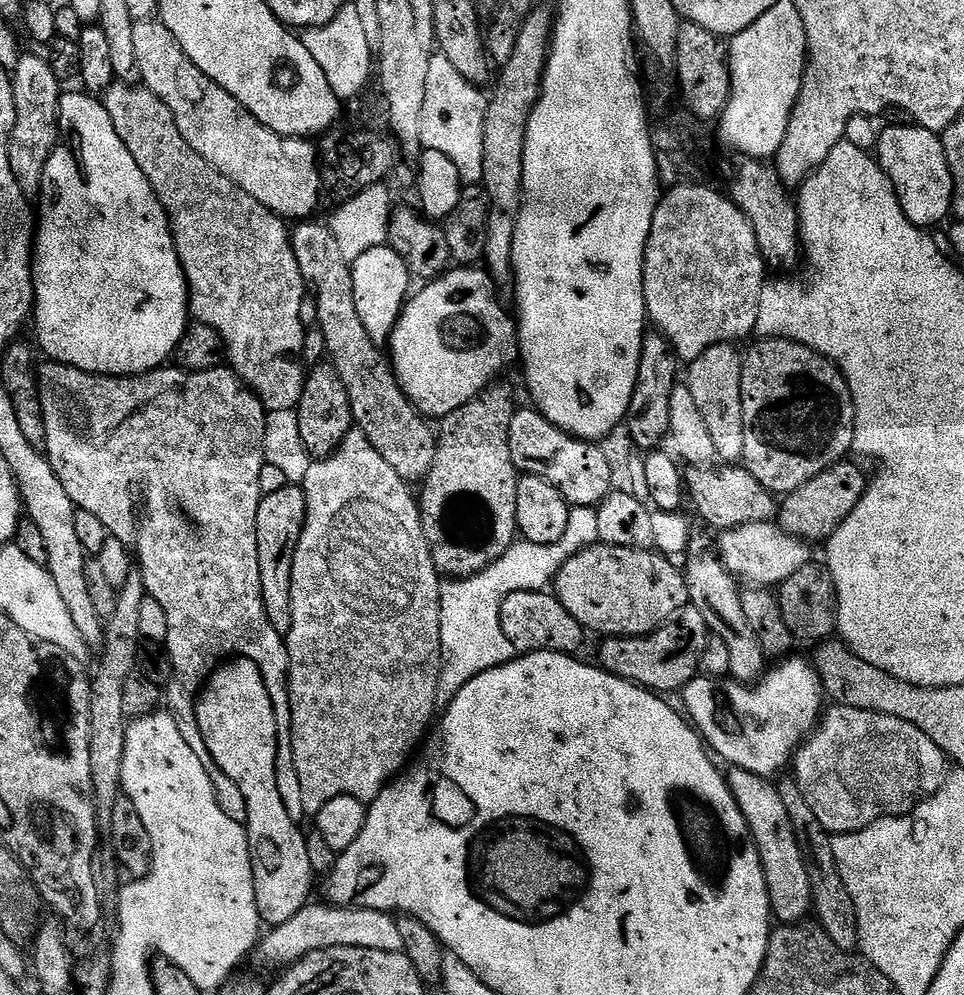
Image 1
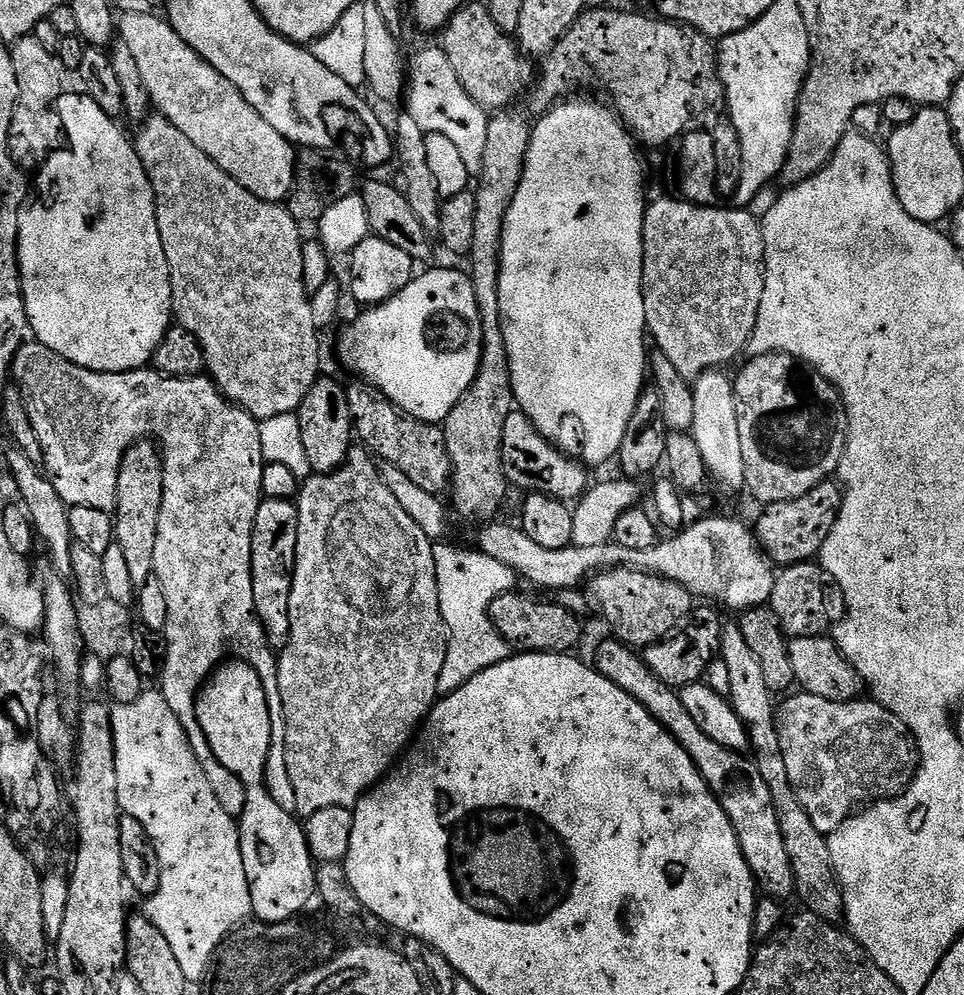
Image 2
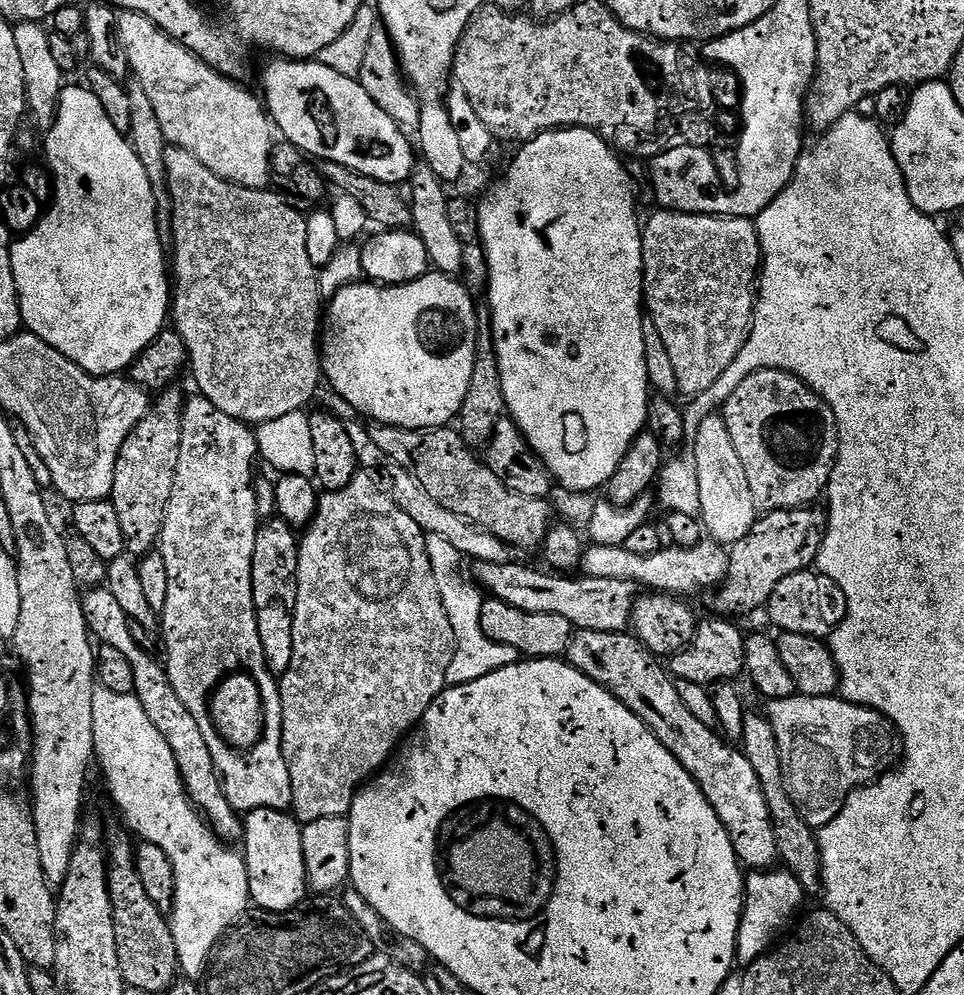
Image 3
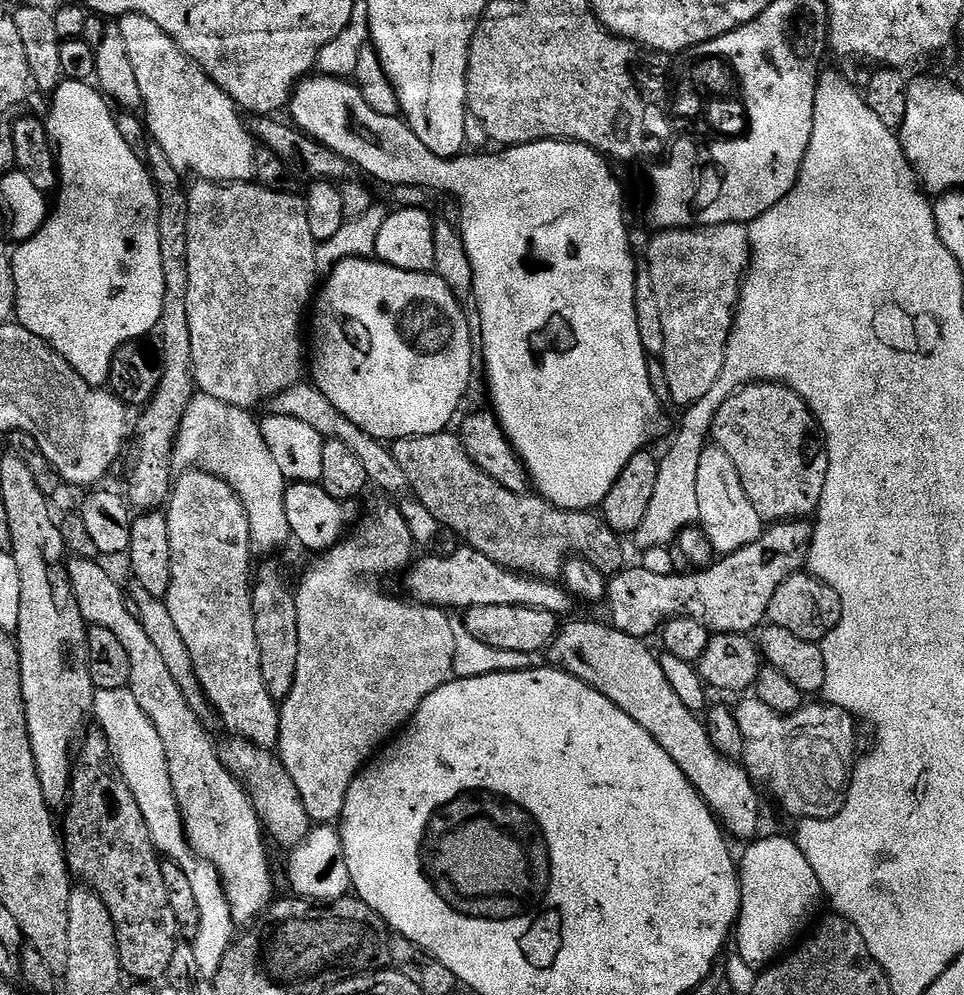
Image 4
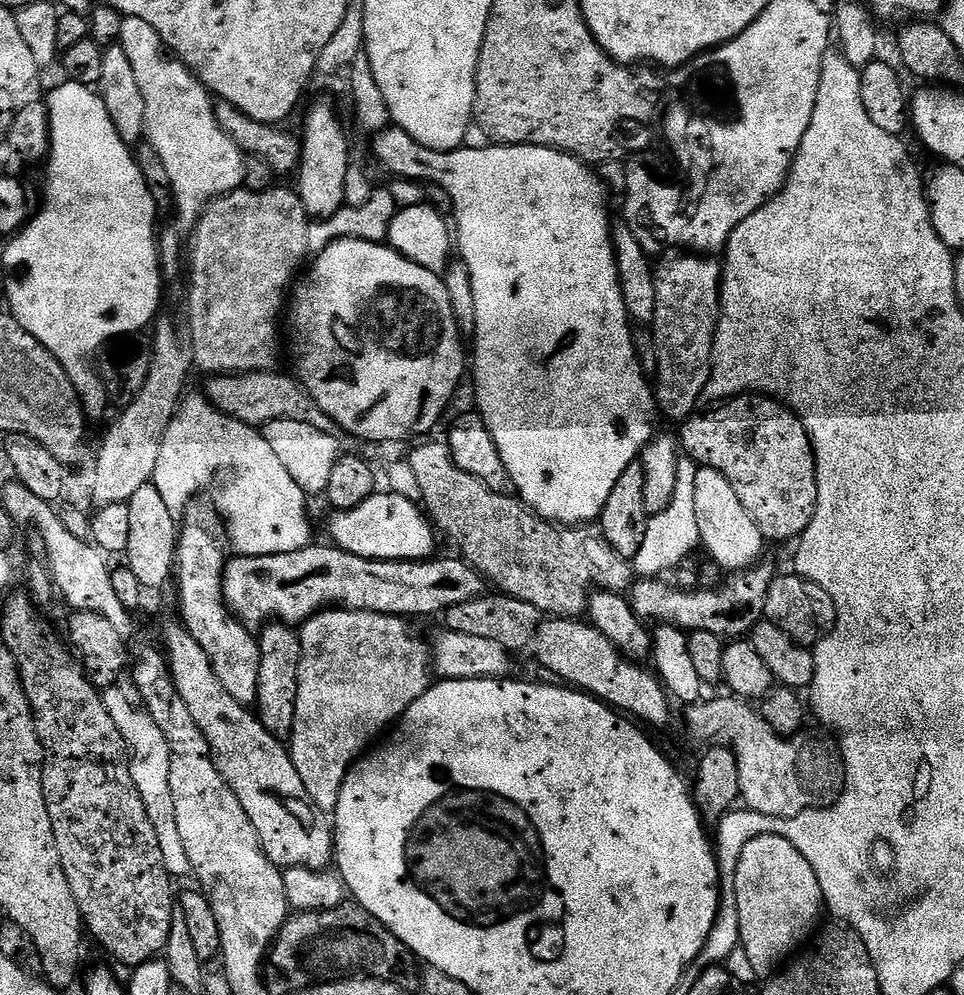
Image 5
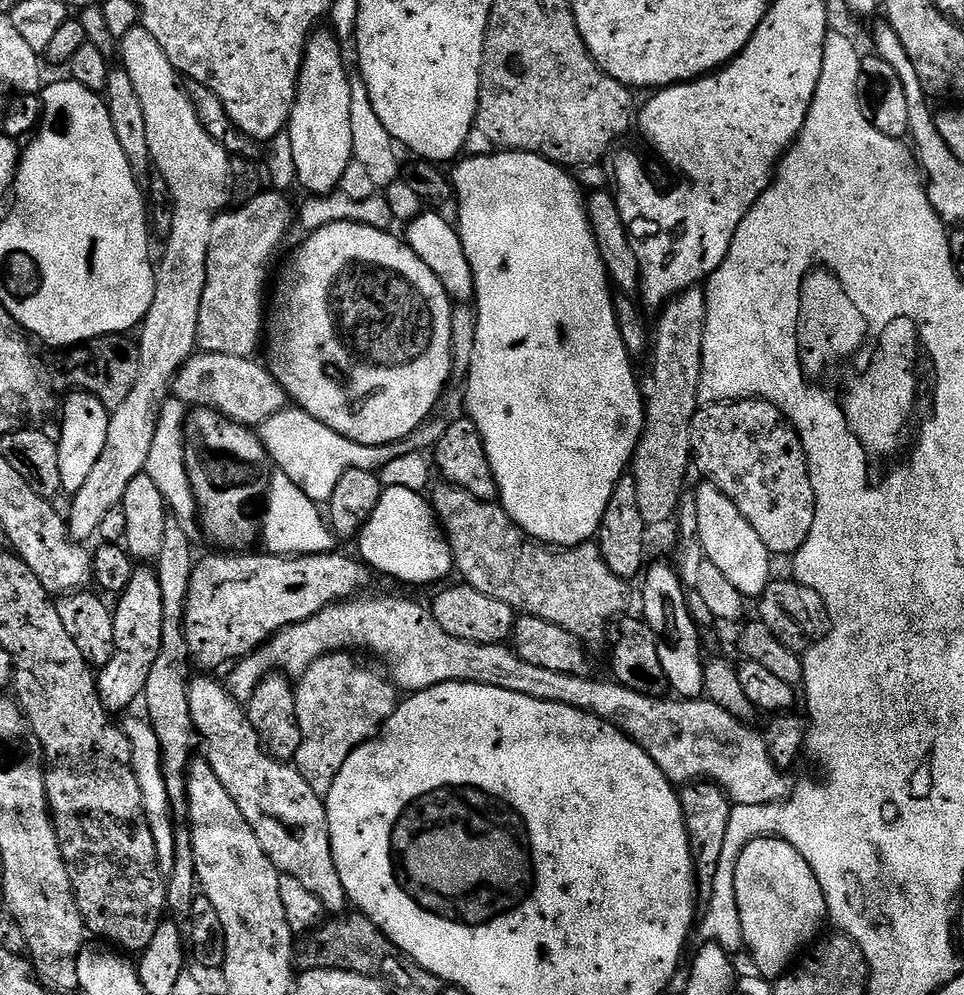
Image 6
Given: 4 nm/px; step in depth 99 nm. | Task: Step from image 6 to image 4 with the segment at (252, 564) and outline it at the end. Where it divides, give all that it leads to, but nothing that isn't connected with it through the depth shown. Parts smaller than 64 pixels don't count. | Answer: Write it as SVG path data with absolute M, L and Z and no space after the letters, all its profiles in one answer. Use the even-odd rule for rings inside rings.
M460 546L457 552L452 552L449 556L428 556L425 560L419 560L406 572L407 595L417 604L428 604L432 608L445 610L467 610L474 606L526 606L545 608L558 618L567 617L567 612L574 605L574 598L567 588L506 570L498 566L494 558L486 558L486 554L478 554L478 550L467 546Z

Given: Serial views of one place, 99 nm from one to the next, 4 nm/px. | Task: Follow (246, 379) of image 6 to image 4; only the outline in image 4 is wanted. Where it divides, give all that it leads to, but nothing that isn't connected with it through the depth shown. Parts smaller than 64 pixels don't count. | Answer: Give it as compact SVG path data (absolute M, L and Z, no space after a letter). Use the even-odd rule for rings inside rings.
M299 382L291 386L290 390L282 390L282 394L275 396L270 402L271 415L284 415L286 418L296 418L301 422L306 422L311 429L316 430L324 440L337 440L354 450L354 454L361 460L362 466L366 469L369 485L381 488L384 492L404 492L409 491L408 479L402 470L402 466L392 456L391 447L383 440L375 440L366 430L358 430L354 422L350 422L344 414L339 413L331 404L330 398L322 394L315 384L311 382Z

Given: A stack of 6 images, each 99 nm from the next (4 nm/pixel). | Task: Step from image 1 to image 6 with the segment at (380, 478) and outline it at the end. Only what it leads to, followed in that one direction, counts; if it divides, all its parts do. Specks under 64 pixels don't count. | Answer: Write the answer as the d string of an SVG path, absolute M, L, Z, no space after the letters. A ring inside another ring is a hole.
M347 651L331 652L328 656L318 658L318 662L310 665L303 676L299 677L294 688L296 717L302 730L302 746L298 746L294 767L302 774L302 778L306 778L306 786L310 786L310 790L314 790L314 794L321 798L330 794L330 786L334 786L334 778L338 778L338 770L342 770L346 758L350 758L358 746L372 739L383 728L398 703L398 689L391 679L383 671L375 672L374 669L359 664L352 656L355 655Z

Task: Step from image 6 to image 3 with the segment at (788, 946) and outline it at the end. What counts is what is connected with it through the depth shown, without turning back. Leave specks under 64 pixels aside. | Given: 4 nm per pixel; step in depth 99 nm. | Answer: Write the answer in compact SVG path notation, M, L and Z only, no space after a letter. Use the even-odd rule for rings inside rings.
M756 870L747 877L744 885L744 917L740 919L740 929L736 939L736 959L747 966L760 959L773 947L776 935L797 919L796 911L806 899L804 888L787 870Z

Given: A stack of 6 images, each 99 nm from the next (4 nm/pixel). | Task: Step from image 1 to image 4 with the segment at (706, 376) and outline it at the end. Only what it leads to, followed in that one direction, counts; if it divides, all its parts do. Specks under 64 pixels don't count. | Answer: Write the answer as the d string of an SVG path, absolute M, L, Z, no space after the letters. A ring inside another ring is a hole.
M715 446L702 448L702 463L698 466L698 514L699 527L709 536L716 554L737 552L742 546L750 546L766 527L750 498L746 498L742 478L738 478L738 466L734 466L726 450Z

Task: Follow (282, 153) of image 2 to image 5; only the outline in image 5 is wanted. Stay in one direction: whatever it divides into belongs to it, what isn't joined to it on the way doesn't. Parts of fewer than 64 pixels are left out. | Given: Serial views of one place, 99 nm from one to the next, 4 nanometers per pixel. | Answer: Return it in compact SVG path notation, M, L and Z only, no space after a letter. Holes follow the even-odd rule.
M123 17L118 42L130 57L138 87L142 90L142 98L146 98L146 126L144 127L146 140L154 146L154 150L158 150L158 155L166 165L166 175L170 177L174 213L176 212L177 218L180 219L179 227L191 230L195 228L196 221L212 201L217 200L219 196L227 196L229 192L244 188L246 156L235 144L232 135L216 121L214 100L208 89L185 64L181 64L169 53L164 47L158 30L154 30L154 26L142 22L142 18Z

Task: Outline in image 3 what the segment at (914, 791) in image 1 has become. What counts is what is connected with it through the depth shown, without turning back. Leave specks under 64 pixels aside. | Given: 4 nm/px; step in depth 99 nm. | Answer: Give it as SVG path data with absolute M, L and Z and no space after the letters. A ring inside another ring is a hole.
M795 694L781 700L768 700L766 706L766 715L770 726L774 726L774 738L778 738L778 754L782 754L782 774L786 782L786 790L790 794L790 798L794 802L794 806L798 806L798 810L802 814L802 818L806 818L806 822L812 825L813 829L818 830L823 824L828 824L842 810L842 806L854 789L865 784L871 784L874 780L879 780L885 772L889 771L897 763L898 760L898 733L896 727L886 719L886 717L876 712L873 708L867 708L861 704L852 704L849 700L835 696L801 696Z

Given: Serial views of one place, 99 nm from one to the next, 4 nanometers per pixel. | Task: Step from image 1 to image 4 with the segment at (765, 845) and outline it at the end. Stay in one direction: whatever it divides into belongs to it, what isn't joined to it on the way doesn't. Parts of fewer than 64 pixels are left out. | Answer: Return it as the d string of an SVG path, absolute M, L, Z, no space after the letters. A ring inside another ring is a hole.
M571 620L557 631L556 639L550 645L551 663L586 682L586 686L598 690L598 694L610 698L614 706L630 714L630 718L634 718L634 722L638 722L638 726L642 726L642 730L646 730L646 734L650 734L654 742L674 758L727 835L737 836L743 842L751 841L760 828L761 789L748 775L743 763L721 756L714 742L710 742L707 723L686 707L670 687L657 653L652 653L644 640L613 628L611 623Z

